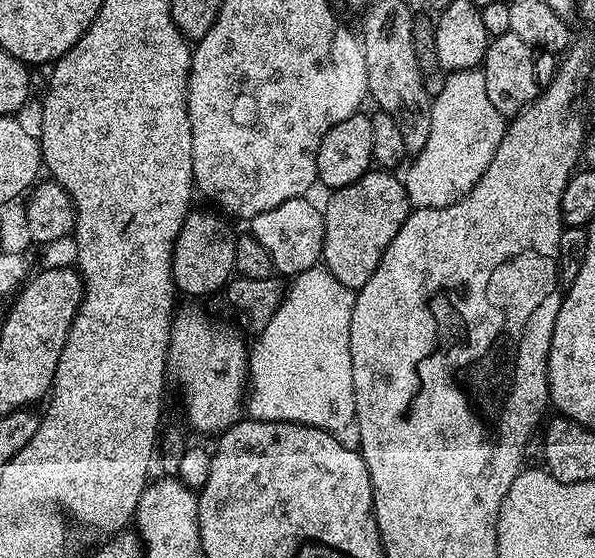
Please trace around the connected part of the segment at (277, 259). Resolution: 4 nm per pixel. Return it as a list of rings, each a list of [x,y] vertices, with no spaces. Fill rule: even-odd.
[[[306,197],[289,199],[276,205],[276,209],[268,209],[249,220],[249,234],[253,235],[256,241],[260,241],[260,245],[264,245],[279,276],[293,277],[319,266],[324,245],[324,215],[308,200]]]

